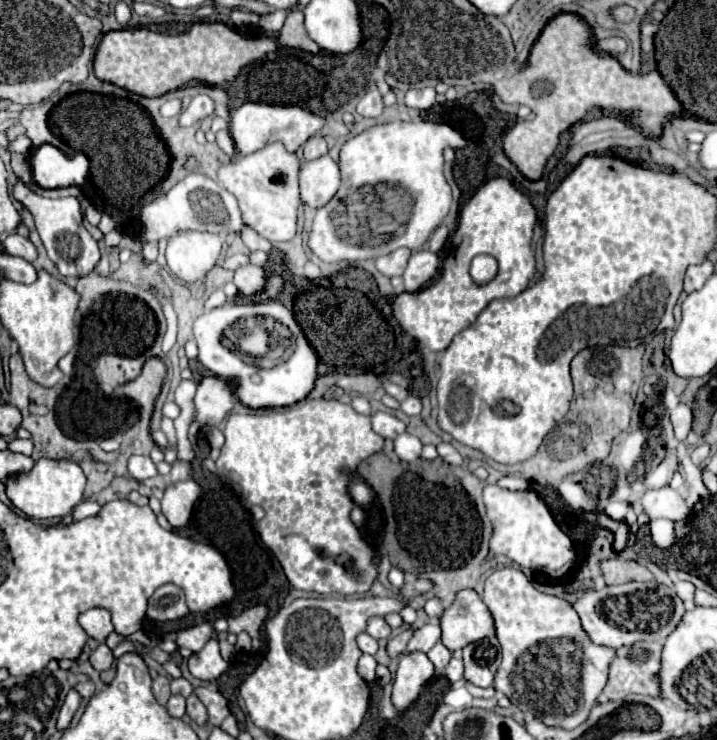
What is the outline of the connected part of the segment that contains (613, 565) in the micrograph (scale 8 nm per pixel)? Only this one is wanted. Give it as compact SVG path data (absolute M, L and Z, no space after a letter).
M604 560L602 562L602 572L606 584L624 584L630 580L646 582L652 580L652 572L636 562L622 562L622 560Z

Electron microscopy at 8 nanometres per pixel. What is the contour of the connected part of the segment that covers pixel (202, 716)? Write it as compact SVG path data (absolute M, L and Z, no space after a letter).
M190 696L186 698L186 714L196 722L196 724L204 724L208 720L208 714L206 714L206 708L204 704L198 700L198 696Z

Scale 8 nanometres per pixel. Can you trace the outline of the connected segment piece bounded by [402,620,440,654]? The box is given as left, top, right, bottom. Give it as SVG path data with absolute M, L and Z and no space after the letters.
M432 620L430 624L416 630L416 634L412 636L412 640L408 642L408 646L406 646L406 650L402 654L428 652L438 640L440 640L440 624L438 624L438 620Z

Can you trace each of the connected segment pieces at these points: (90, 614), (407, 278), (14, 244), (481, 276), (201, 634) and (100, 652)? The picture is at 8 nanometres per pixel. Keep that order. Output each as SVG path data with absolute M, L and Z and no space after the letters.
M92 608L80 616L80 626L86 630L86 634L98 642L104 642L106 636L114 630L112 618L108 610Z
M418 250L410 256L410 262L404 270L404 286L408 292L420 290L438 270L438 256L430 250Z
M10 234L10 236L4 240L4 250L6 250L10 256L20 256L20 258L24 258L24 260L28 260L28 262L34 262L36 256L38 256L36 246L34 246L28 238L24 238L24 236L20 236L20 234Z
M491 256L485 258L475 257L470 267L472 279L481 284L481 281L490 281L498 272L498 264Z
M204 622L204 624L198 624L198 626L190 626L186 630L180 630L176 644L180 648L184 646L184 648L190 648L192 652L198 652L212 636L214 636L212 626L208 622Z
M100 644L92 654L90 654L90 664L98 670L98 672L104 672L112 666L114 662L114 656L112 656L112 650L106 646L106 644Z

